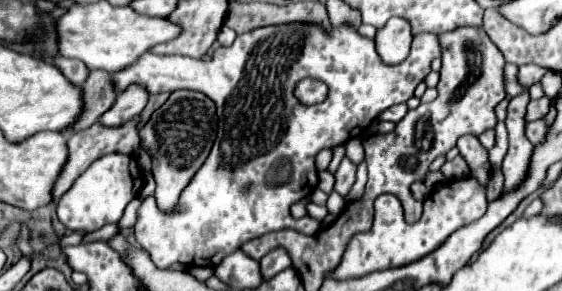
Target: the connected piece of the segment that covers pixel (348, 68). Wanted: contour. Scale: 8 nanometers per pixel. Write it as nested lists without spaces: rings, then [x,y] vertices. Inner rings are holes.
[[[282,24],[256,28],[242,36],[236,36],[232,46],[218,48],[214,52],[214,58],[208,62],[188,56],[158,56],[150,52],[144,54],[134,66],[112,74],[118,92],[122,92],[130,84],[142,84],[150,94],[196,90],[212,98],[218,108],[218,138],[206,162],[194,174],[192,182],[182,190],[174,212],[162,212],[154,196],[148,196],[142,202],[134,226],[138,244],[150,254],[152,262],[158,268],[168,268],[172,264],[216,266],[216,250],[218,262],[222,262],[222,258],[236,252],[244,242],[258,238],[266,232],[292,228],[306,236],[316,234],[322,222],[314,220],[312,216],[296,220],[290,214],[290,206],[302,200],[302,196],[312,194],[314,186],[318,184],[314,156],[324,148],[334,150],[336,146],[346,144],[348,138],[360,136],[368,130],[372,120],[376,120],[382,110],[410,100],[414,96],[416,86],[428,76],[432,58],[438,56],[440,46],[436,34],[414,36],[408,58],[396,66],[386,66],[378,58],[372,40],[360,36],[354,28],[332,28],[332,34],[326,34],[318,30],[318,26]],[[302,78],[324,80],[330,88],[328,98],[322,104],[314,106],[302,104],[294,96],[294,90]],[[248,186],[252,190],[244,192]]]

